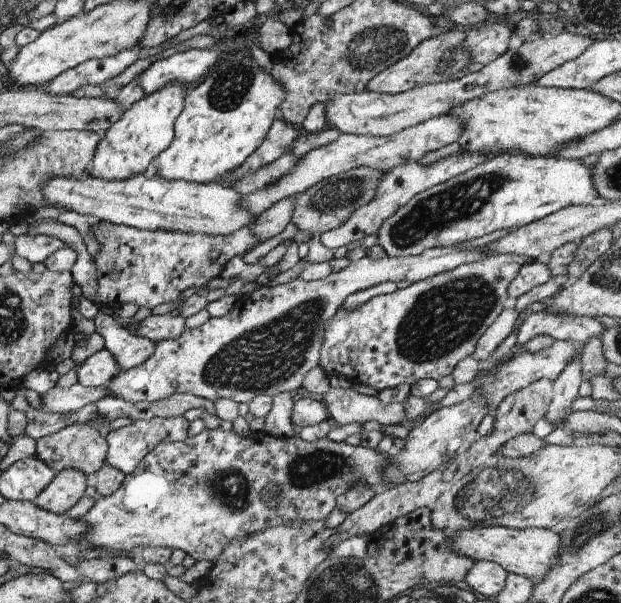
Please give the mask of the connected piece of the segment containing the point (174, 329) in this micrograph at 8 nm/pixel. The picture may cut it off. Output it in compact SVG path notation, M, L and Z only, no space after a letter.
M170 314L151 315L140 321L134 335L158 342L179 337L185 328L185 317L181 315L175 317Z

